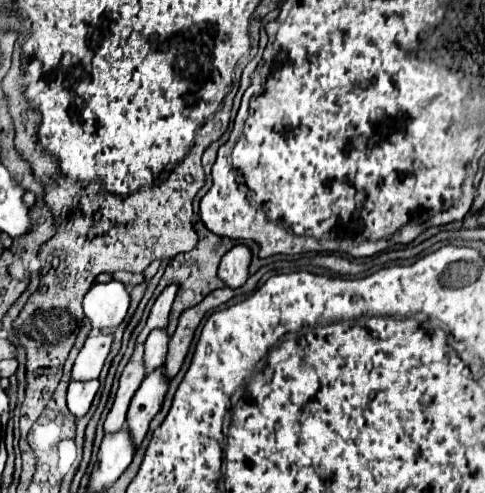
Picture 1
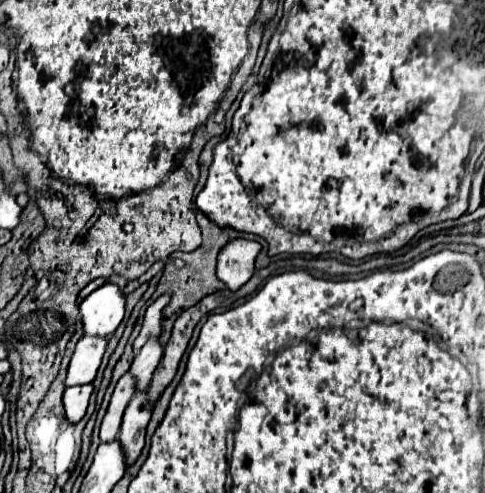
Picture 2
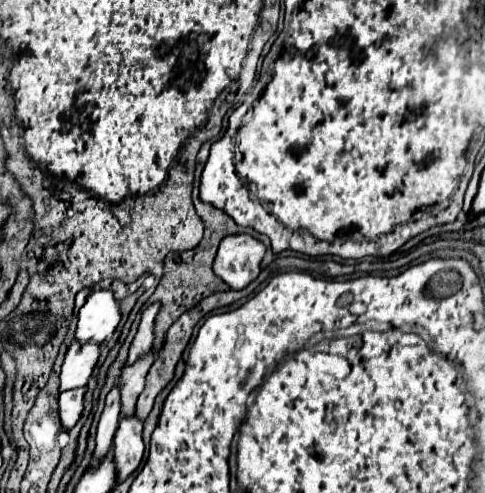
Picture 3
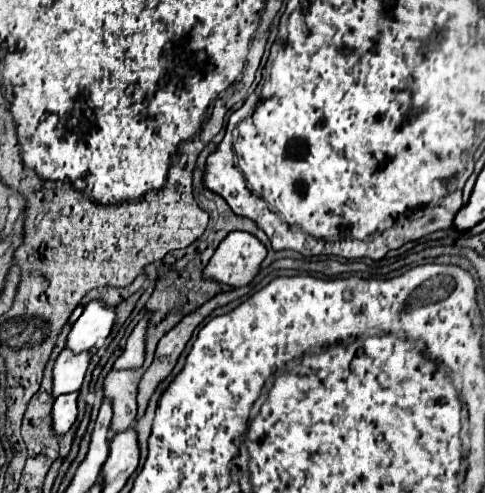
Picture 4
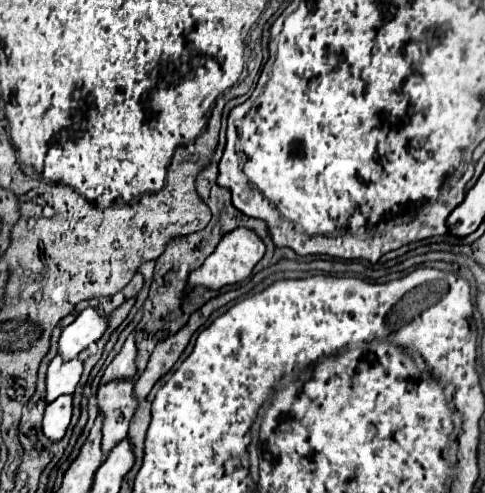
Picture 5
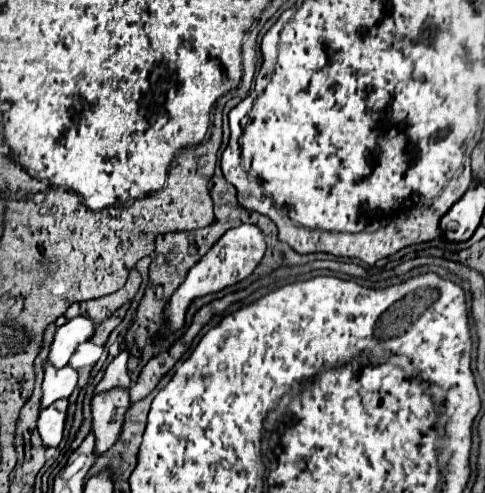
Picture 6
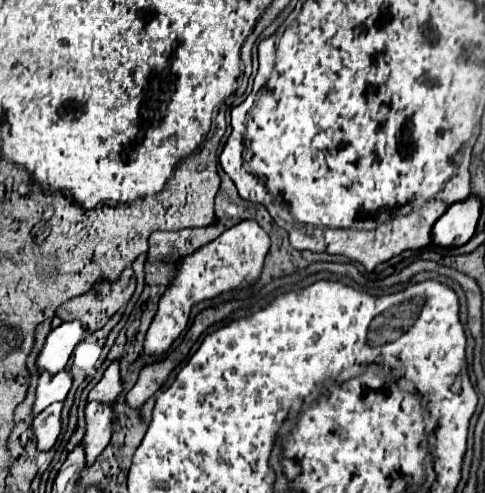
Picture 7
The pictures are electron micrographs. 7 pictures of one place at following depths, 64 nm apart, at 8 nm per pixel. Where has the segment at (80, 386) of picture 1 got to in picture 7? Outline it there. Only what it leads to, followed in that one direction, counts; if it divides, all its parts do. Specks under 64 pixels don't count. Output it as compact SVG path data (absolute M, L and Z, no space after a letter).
M56 402L34 416L32 430L36 436L38 452L48 452L54 446L54 442L60 434L60 410L62 410L62 402Z

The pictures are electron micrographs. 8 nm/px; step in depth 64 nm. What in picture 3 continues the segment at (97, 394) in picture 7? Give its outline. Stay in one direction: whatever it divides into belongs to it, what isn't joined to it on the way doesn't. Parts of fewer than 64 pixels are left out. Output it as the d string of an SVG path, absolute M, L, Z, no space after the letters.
M152 304L144 310L142 314L142 320L140 320L140 326L138 326L138 332L130 344L130 350L128 350L128 358L126 358L126 364L134 364L138 360L138 356L142 356L144 352L150 352L152 348L152 326L154 326L154 318L156 318L156 312L158 312L160 304Z

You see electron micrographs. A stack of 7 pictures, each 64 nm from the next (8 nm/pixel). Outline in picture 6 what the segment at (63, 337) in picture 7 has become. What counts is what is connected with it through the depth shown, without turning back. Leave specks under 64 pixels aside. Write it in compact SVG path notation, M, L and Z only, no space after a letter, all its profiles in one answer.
M76 316L66 324L62 324L56 330L54 340L50 344L48 362L52 362L54 368L62 368L64 364L68 364L76 346L80 342L86 342L94 334L94 330L96 330L96 324L84 316Z

